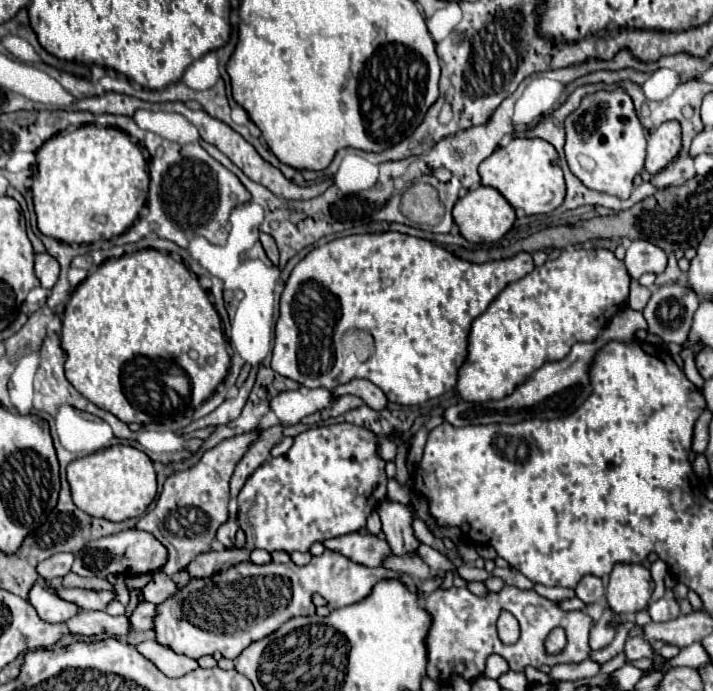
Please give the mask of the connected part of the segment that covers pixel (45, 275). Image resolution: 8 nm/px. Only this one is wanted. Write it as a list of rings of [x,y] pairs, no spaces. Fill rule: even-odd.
[[[36,254],[34,274],[40,280],[40,286],[50,290],[56,284],[56,280],[58,280],[60,266],[58,266],[58,262],[50,254]]]

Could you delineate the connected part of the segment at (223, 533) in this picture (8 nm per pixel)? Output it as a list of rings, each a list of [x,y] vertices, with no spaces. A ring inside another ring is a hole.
[[[230,516],[230,518],[218,528],[216,538],[218,538],[224,546],[234,546],[234,534],[236,534],[236,530],[238,530],[238,522],[236,522],[236,518]]]

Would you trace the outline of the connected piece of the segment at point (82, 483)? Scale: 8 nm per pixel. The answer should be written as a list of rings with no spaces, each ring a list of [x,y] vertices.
[[[130,444],[110,446],[96,454],[78,458],[66,468],[68,484],[74,504],[90,516],[122,522],[126,518],[142,516],[146,506],[156,498],[156,472],[152,460]]]

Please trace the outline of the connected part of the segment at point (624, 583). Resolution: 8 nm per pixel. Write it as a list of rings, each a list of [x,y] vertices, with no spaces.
[[[616,564],[606,586],[608,606],[618,614],[636,614],[650,602],[654,584],[642,564]]]

